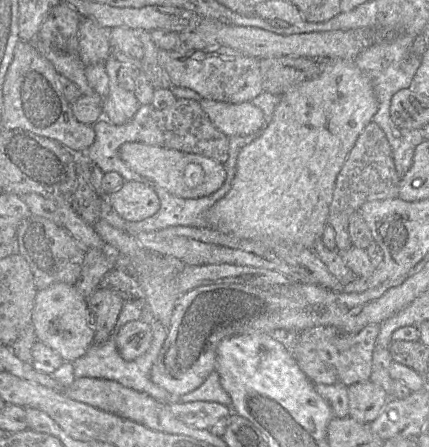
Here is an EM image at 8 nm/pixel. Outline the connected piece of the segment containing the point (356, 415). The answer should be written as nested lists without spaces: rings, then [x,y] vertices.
[[[370,380],[348,387],[348,416],[361,423],[375,420],[390,399],[386,391]]]

